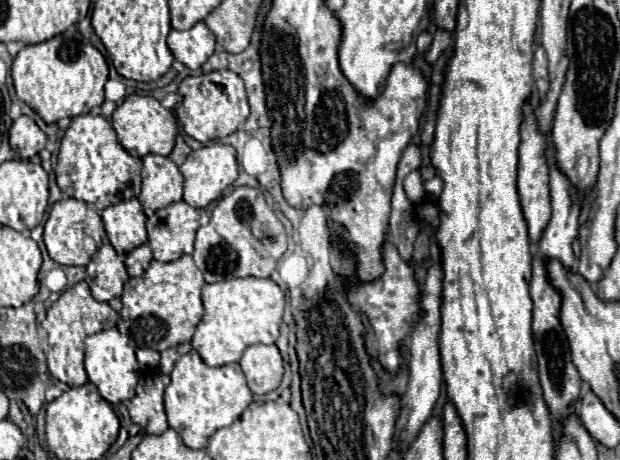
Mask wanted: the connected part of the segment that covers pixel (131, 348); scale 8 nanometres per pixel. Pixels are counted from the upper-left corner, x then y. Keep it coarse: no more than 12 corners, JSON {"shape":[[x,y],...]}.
{"shape":[[118,328],[86,338],[86,372],[120,404],[138,383],[136,344]]}

